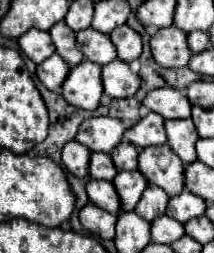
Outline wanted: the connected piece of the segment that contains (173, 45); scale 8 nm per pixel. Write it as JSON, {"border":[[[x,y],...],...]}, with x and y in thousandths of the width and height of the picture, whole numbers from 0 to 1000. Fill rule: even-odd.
{"border":[[[822,103],[738,119],[701,158],[720,237],[766,269],[869,261],[879,237],[897,229],[897,198],[879,190],[869,150],[879,150],[879,134],[841,126],[841,111],[822,111]]]}

